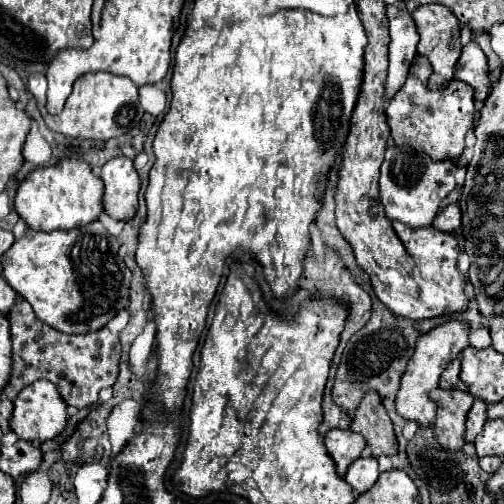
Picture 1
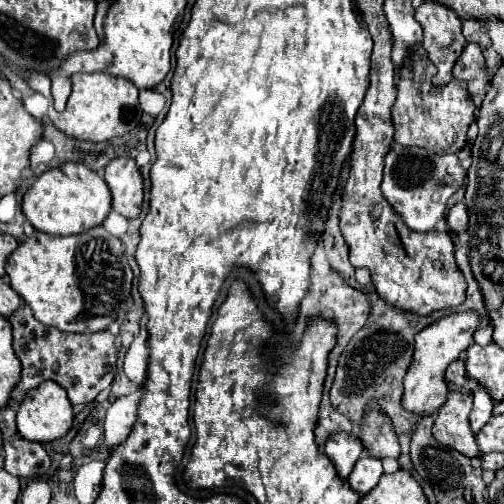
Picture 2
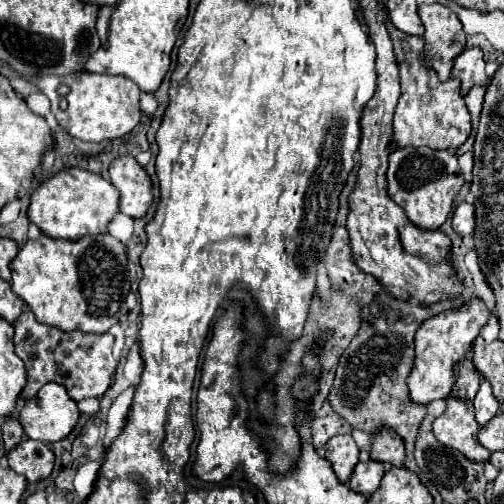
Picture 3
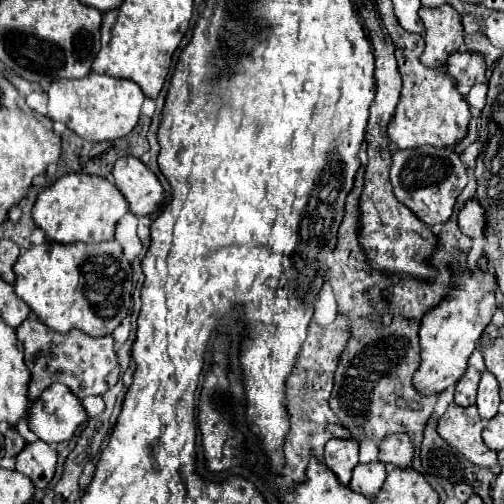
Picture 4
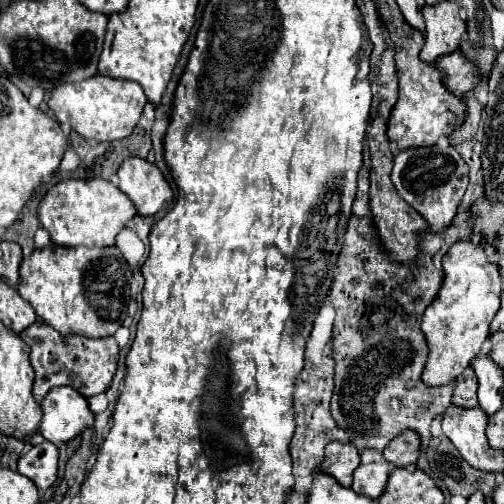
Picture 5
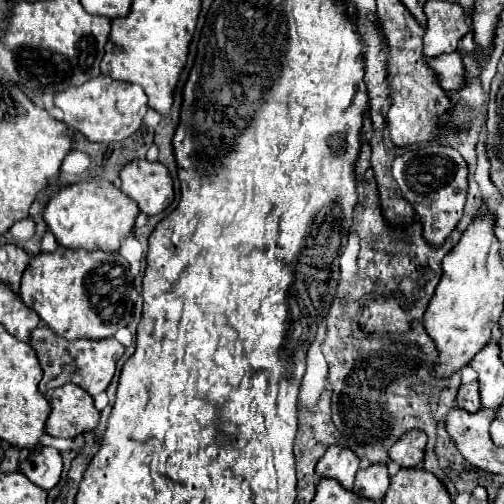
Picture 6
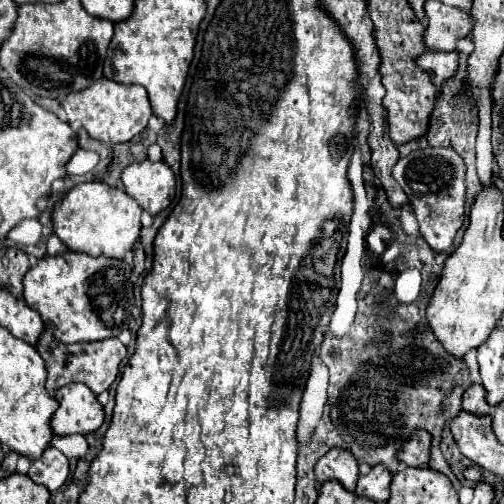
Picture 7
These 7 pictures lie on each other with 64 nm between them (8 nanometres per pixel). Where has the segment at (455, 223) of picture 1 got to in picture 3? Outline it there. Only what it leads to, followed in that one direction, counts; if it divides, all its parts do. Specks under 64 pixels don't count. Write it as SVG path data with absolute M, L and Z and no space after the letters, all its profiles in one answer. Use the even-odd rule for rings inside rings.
M462 202L456 206L452 216L452 228L460 236L470 236L474 232L474 208L470 202Z

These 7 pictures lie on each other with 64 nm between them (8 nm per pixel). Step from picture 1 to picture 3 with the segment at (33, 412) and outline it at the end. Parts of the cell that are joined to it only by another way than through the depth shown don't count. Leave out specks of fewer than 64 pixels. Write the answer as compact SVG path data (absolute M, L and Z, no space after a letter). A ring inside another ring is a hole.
M56 382L44 384L18 414L24 434L44 444L64 440L72 432L78 418L80 412L76 402L68 396L66 388Z

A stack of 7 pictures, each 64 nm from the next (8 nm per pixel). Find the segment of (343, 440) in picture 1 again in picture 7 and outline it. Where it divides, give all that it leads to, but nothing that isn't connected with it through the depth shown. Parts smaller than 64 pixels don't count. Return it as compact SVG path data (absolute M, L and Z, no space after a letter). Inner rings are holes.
M332 448L316 462L314 474L320 484L338 480L348 492L354 492L358 480L358 460L346 448Z

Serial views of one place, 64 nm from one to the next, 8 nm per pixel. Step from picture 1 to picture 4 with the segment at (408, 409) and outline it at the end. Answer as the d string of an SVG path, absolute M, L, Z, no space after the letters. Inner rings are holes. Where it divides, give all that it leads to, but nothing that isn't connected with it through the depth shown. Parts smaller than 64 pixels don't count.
M480 268L476 272L456 270L456 288L452 296L444 300L440 306L430 310L420 324L420 366L414 372L412 384L420 396L440 394L446 388L454 386L464 368L468 366L468 358L478 346L484 328L490 324L496 310L496 278Z

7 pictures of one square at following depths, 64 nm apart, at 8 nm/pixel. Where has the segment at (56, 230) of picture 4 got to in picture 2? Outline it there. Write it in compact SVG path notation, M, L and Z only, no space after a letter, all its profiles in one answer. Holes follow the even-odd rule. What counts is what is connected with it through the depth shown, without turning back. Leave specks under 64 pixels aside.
M68 162L42 172L22 196L26 220L40 232L70 236L100 224L110 212L110 192L104 180L80 162Z

